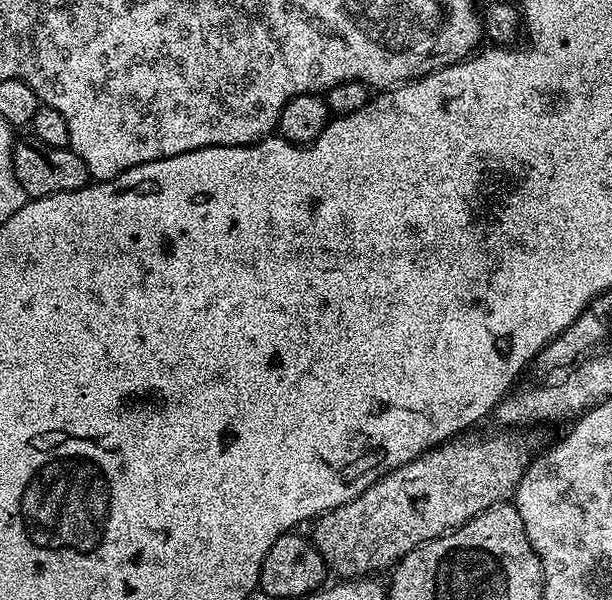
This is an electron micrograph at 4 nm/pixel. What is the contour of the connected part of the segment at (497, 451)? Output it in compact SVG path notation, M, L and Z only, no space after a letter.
M469 430L464 434L458 434L443 444L438 444L436 448L429 449L416 460L407 462L402 468L394 468L385 473L376 484L371 485L369 489L363 494L359 494L351 501L350 504L343 505L342 508L336 508L330 512L325 513L324 516L318 516L316 520L312 521L311 539L313 545L317 547L319 554L325 559L328 571L330 573L338 572L338 577L341 578L365 578L370 574L381 574L386 570L392 569L397 561L401 560L411 550L415 550L415 546L419 546L423 542L435 539L436 536L444 536L446 532L458 528L460 524L466 524L471 518L475 518L483 510L487 510L496 504L504 504L517 491L517 483L521 480L521 475L531 463L531 455L529 456L529 440L524 431L521 430L497 430L501 432L489 432L486 436L480 436L477 430Z

